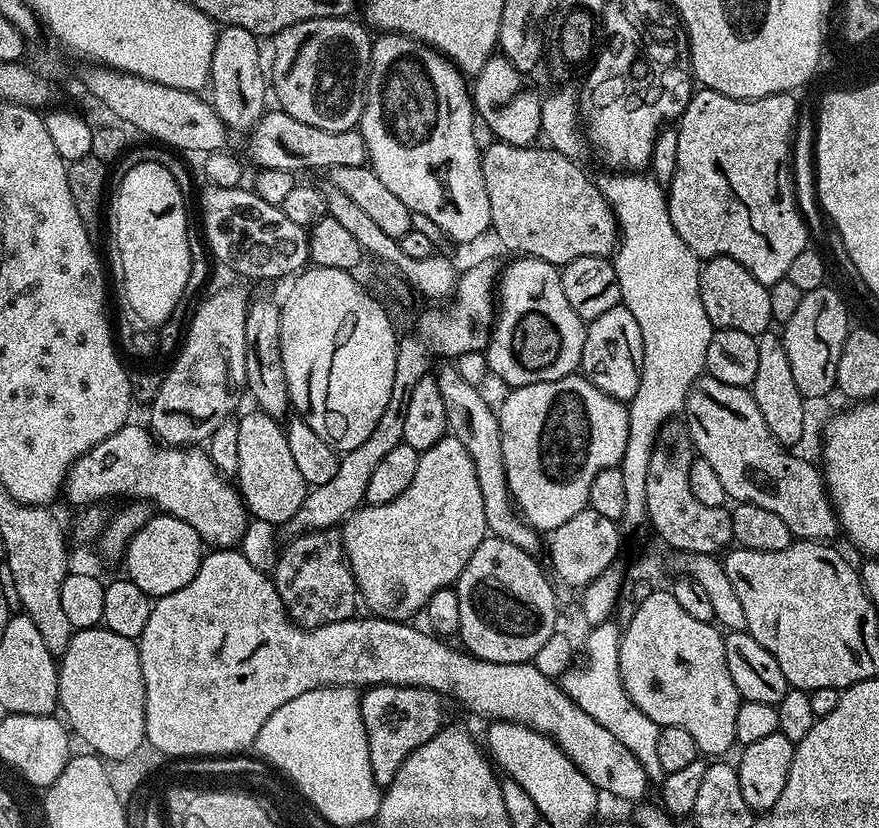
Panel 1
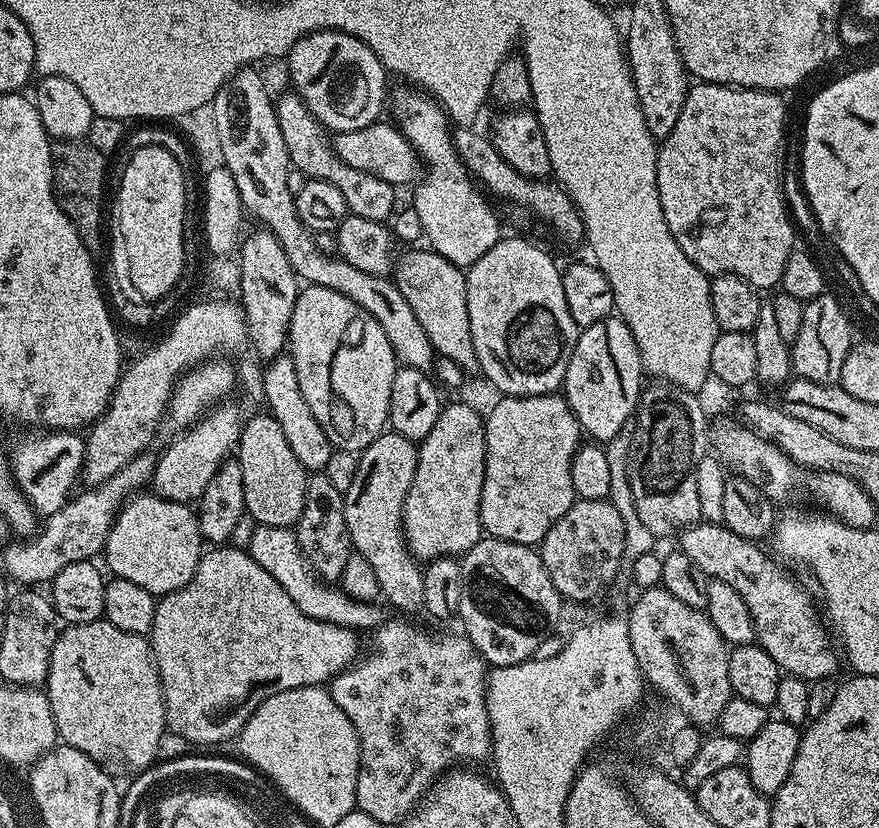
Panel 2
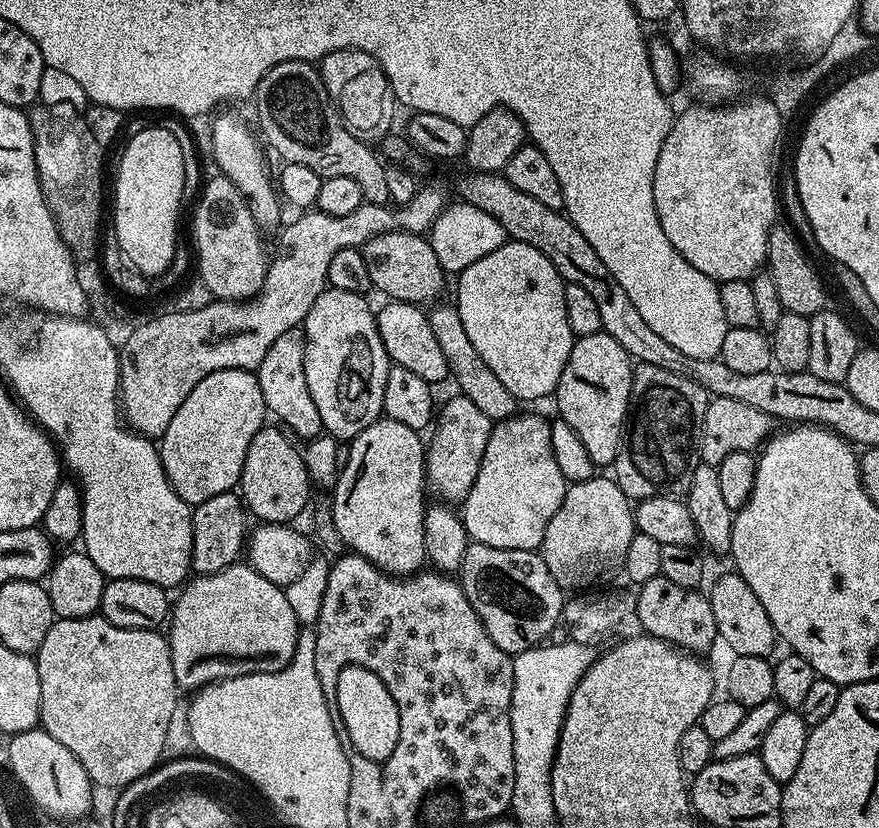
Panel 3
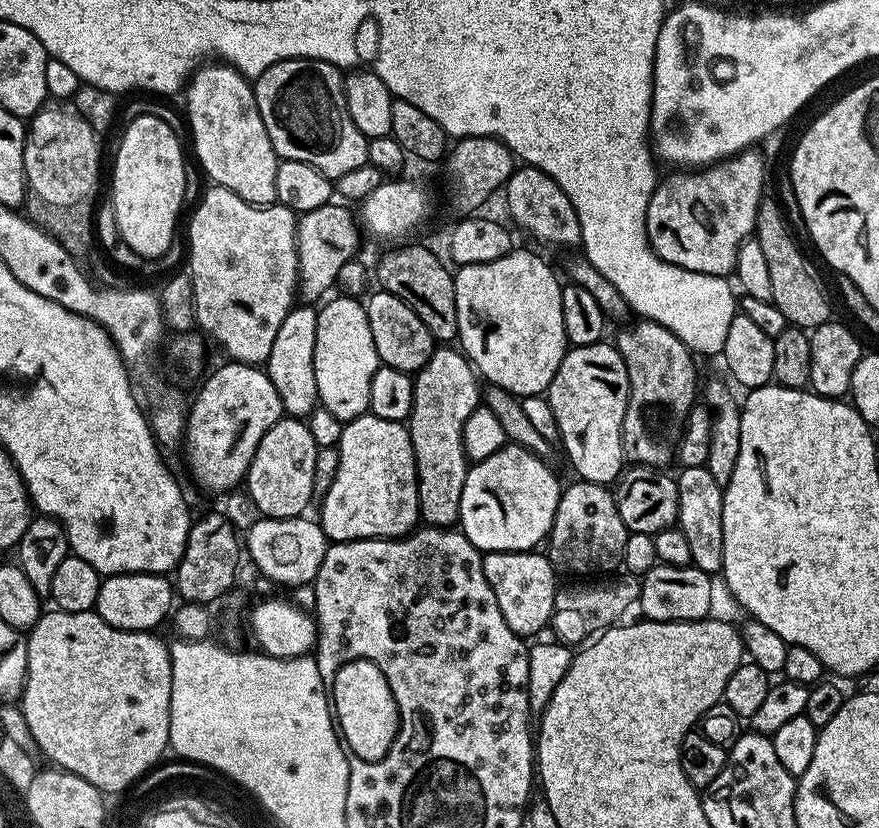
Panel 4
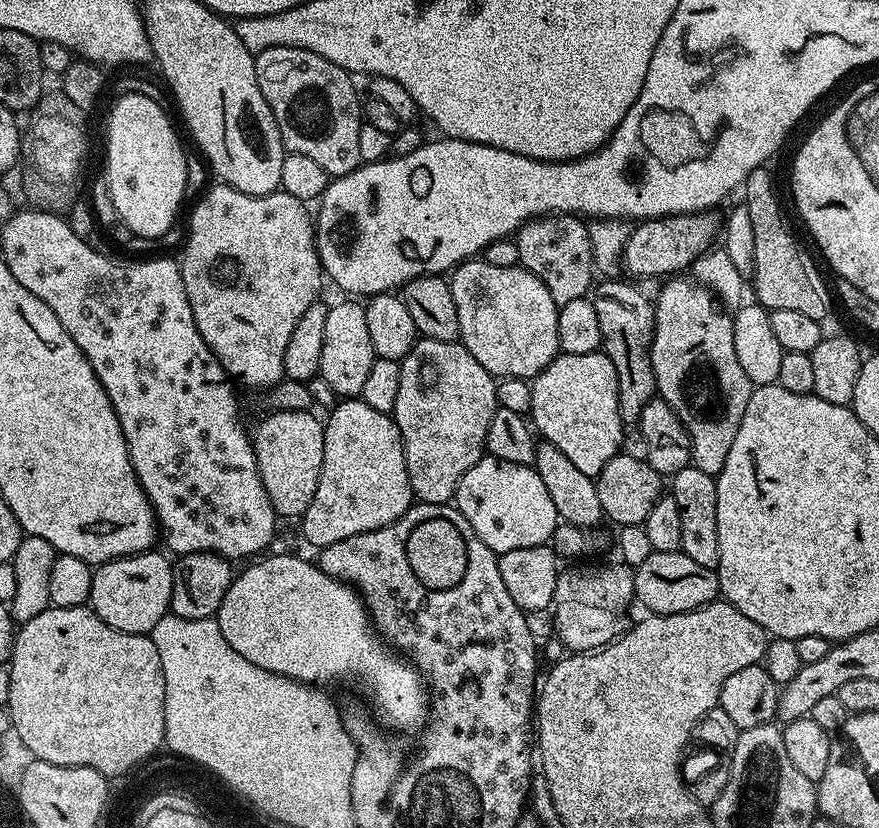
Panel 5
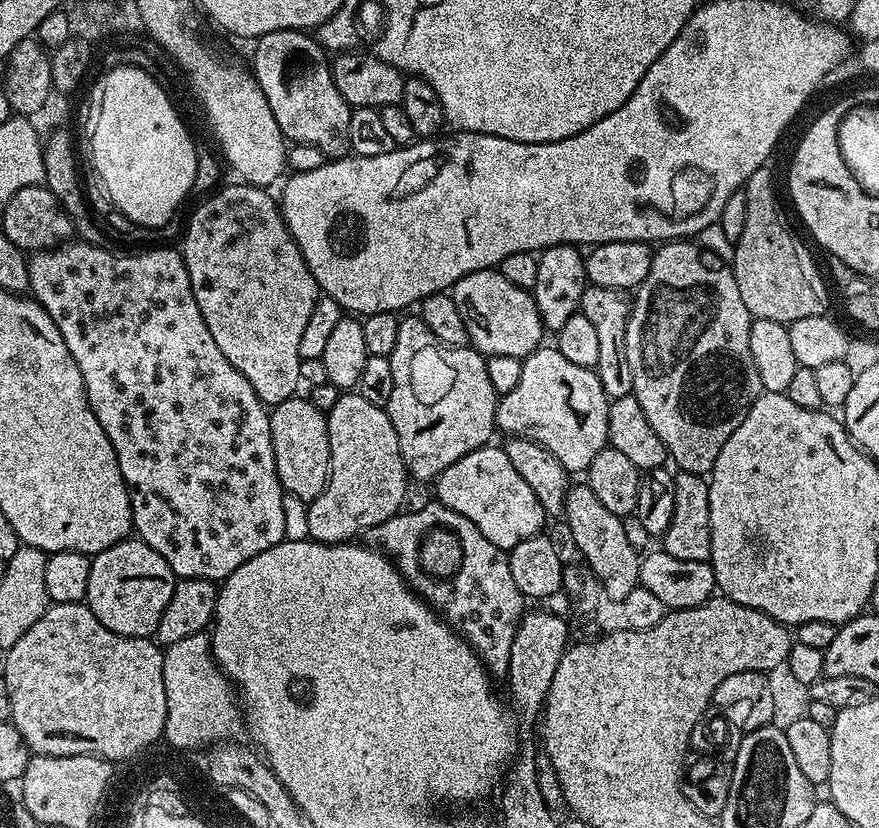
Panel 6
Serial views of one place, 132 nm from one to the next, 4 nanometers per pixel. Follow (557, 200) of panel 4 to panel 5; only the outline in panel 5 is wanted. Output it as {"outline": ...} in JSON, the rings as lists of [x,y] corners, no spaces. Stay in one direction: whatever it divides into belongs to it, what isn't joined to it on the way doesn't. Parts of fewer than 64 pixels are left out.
{"outline":[[[553,214],[543,218],[537,218],[527,224],[522,225],[516,233],[514,239],[518,246],[520,255],[519,267],[530,270],[550,290],[550,298],[559,306],[566,302],[574,302],[574,298],[585,298],[594,288],[594,250],[590,242],[590,230],[579,215],[576,214]]]}

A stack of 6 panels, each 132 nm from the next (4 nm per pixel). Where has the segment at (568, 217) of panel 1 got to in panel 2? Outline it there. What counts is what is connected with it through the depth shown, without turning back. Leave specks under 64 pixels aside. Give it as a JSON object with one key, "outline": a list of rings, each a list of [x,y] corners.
{"outline":[[[460,126],[452,134],[452,144],[456,148],[458,158],[467,168],[469,176],[479,181],[489,193],[492,191],[494,195],[501,196],[502,199],[509,200],[510,203],[517,204],[528,212],[533,212],[542,223],[552,227],[552,232],[558,239],[579,241],[584,234],[584,223],[580,217],[580,211],[559,183],[548,184],[549,182],[544,180],[532,180],[528,176],[518,174],[518,170],[514,170],[500,157],[491,139],[485,133],[483,136],[474,127]]]}

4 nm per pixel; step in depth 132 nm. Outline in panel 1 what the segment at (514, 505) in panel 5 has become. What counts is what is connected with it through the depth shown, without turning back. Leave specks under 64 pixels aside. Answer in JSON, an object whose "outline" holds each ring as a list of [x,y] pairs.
{"outline":[[[582,374],[511,389],[498,417],[512,503],[524,522],[541,534],[550,534],[588,507],[594,474],[617,467],[626,448],[625,401],[607,396]]]}

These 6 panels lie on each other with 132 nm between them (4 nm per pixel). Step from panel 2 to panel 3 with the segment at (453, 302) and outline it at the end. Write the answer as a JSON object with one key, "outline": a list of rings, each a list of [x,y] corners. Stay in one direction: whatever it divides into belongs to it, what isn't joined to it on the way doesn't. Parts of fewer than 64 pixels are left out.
{"outline":[[[437,303],[428,312],[428,321],[434,330],[434,339],[438,341],[438,347],[441,348],[442,355],[446,357],[448,375],[453,381],[456,379],[456,384],[460,387],[457,388],[459,395],[470,398],[470,402],[474,402],[474,406],[478,406],[478,410],[482,410],[482,414],[486,414],[486,418],[490,418],[494,422],[508,420],[511,416],[517,415],[516,396],[510,394],[510,390],[506,390],[506,386],[502,386],[502,381],[494,375],[494,370],[490,370],[490,366],[486,366],[486,362],[482,362],[478,350],[474,350],[469,336],[466,335],[466,329],[462,327],[462,318],[458,318],[455,303],[444,303]]]}

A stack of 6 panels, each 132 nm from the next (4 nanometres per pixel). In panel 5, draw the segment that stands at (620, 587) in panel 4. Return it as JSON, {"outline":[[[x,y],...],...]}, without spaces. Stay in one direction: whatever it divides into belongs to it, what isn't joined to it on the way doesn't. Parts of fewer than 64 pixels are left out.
{"outline":[[[584,562],[579,566],[568,566],[559,573],[556,578],[556,589],[552,599],[550,615],[556,623],[556,636],[568,647],[567,651],[572,654],[582,652],[595,652],[603,648],[605,644],[611,644],[617,636],[624,635],[630,627],[628,620],[628,607],[634,604],[636,591],[634,590],[634,572],[623,562],[616,564],[596,564],[600,562]]]}

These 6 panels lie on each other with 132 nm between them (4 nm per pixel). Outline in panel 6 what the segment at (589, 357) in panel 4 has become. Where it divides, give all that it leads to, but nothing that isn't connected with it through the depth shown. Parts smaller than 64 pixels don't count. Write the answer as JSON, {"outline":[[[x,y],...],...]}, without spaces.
{"outline":[[[541,346],[529,356],[523,357],[521,377],[514,390],[501,395],[496,405],[496,426],[509,437],[521,436],[542,445],[569,474],[587,473],[590,462],[598,450],[609,447],[608,442],[608,396],[602,390],[602,382],[593,369],[586,366],[574,366],[554,346]]]}

